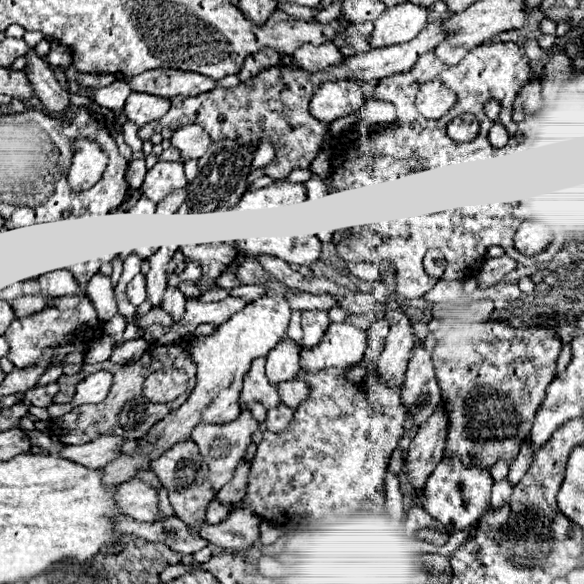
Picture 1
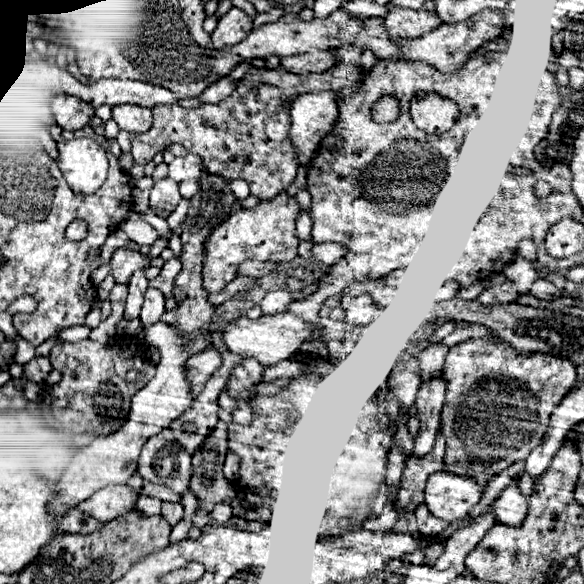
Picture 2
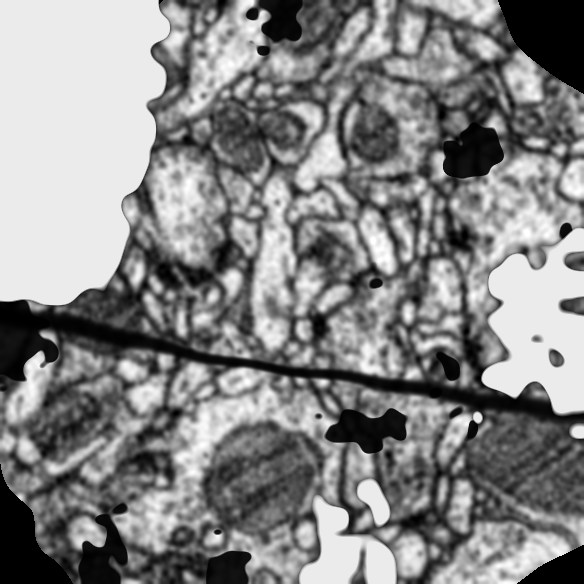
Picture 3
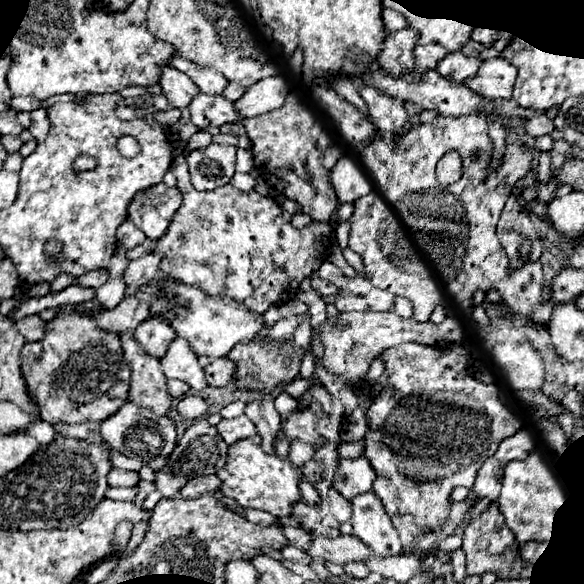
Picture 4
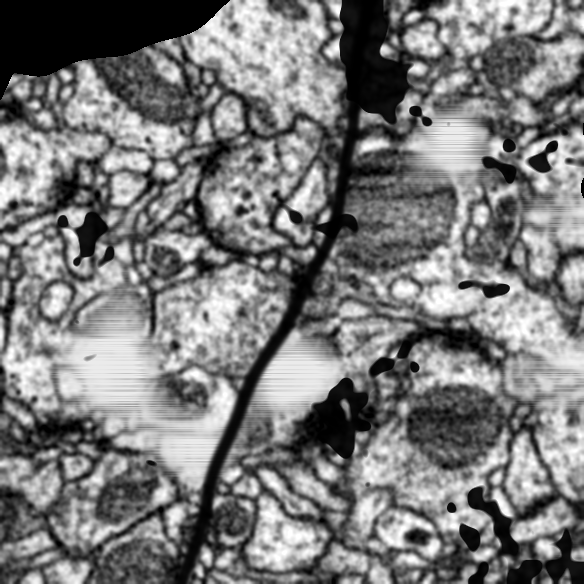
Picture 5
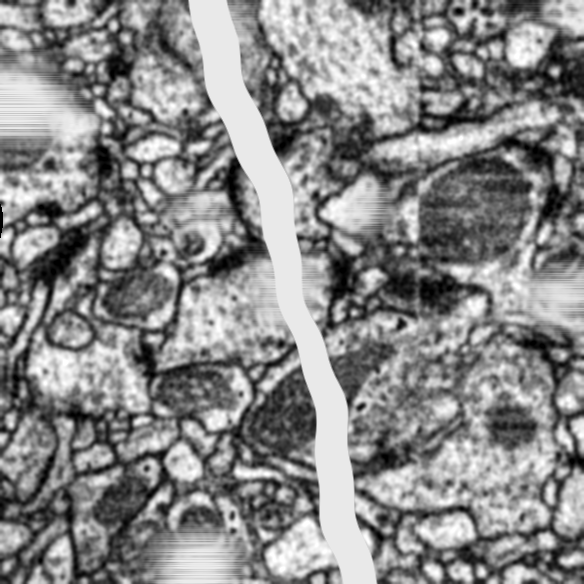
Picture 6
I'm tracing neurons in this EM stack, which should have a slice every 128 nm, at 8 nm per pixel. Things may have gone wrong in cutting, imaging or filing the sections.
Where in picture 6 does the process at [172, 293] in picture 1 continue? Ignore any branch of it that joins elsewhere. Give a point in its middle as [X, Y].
[182, 465]

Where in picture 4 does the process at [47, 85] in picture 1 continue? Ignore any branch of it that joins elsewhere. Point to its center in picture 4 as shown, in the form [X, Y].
[180, 89]

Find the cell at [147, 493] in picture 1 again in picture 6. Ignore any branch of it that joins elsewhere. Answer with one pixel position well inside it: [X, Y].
[60, 561]

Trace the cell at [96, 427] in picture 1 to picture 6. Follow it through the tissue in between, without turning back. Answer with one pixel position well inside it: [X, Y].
[101, 504]

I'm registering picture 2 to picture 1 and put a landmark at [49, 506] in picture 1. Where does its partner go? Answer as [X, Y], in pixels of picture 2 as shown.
[38, 507]

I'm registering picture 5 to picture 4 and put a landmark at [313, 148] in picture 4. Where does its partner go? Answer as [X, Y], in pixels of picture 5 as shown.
[257, 196]

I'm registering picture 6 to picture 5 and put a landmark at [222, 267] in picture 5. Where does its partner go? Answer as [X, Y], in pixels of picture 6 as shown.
[247, 254]

